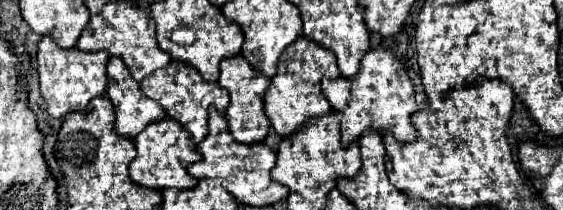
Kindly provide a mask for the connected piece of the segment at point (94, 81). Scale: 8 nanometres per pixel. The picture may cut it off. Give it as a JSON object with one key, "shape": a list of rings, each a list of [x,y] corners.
{"shape":[[[44,36],[38,44],[38,72],[40,72],[40,90],[48,102],[48,114],[52,118],[64,118],[68,112],[82,110],[92,98],[106,92],[106,62],[110,54],[100,52],[82,52],[78,48],[60,48],[52,36]]]}

